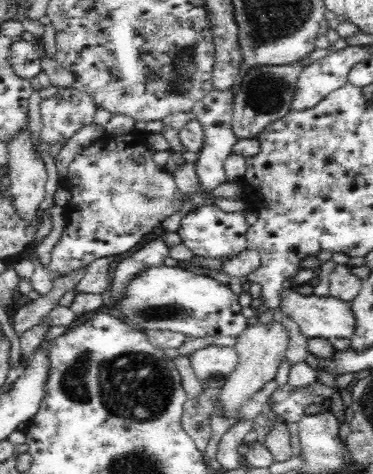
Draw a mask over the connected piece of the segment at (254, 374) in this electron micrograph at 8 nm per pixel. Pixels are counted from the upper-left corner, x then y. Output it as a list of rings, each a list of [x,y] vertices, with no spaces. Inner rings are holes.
[[[275,320],[268,324],[256,322],[249,325],[237,337],[234,348],[238,351],[238,363],[234,367],[234,371],[226,378],[225,384],[218,393],[219,401],[223,405],[221,410],[217,411],[219,415],[241,419],[238,413],[241,404],[276,377],[278,367],[285,358],[284,352],[288,349],[289,341],[290,337],[284,325],[282,325],[282,322]]]

